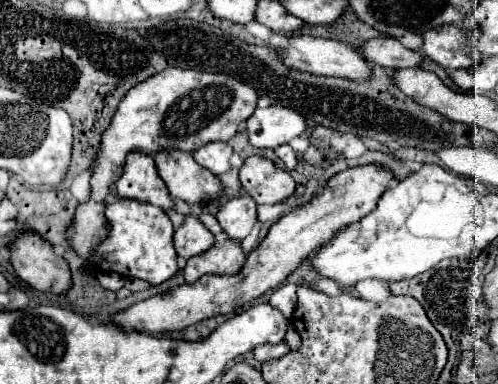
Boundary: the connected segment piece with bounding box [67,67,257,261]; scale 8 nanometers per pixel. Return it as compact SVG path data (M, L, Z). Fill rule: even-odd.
M169 67L129 89L129 93L119 103L111 125L103 133L97 165L91 175L91 199L77 207L75 217L69 225L67 239L73 251L87 261L95 245L105 239L105 197L109 195L109 185L119 179L127 153L131 153L133 149L141 149L143 153L151 151L151 155L161 149L195 151L197 147L211 141L229 141L237 133L239 123L247 121L255 107L255 89L225 73L205 73Z

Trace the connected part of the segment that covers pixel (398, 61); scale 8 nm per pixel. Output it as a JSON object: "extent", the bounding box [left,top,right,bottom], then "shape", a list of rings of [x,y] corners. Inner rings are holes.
{"extent":[359,37,421,69],"shape":[[[377,37],[369,39],[359,47],[361,53],[365,53],[365,59],[369,63],[389,67],[389,69],[401,69],[401,67],[417,67],[421,63],[421,55],[417,51],[405,49],[397,39],[393,37]]]}

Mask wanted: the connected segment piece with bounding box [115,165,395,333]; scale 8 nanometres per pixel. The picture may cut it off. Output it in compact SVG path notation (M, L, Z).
M361 165L333 175L309 203L283 215L269 229L267 237L259 243L259 247L247 255L241 273L229 277L213 277L213 275L201 277L193 285L183 283L179 287L169 289L167 293L153 295L141 303L135 303L127 311L119 313L115 323L119 323L123 329L165 333L165 331L181 331L193 323L199 323L215 315L233 313L237 307L261 297L267 289L279 287L279 283L283 283L285 277L305 257L309 257L309 253L313 253L319 245L325 245L329 239L333 239L335 231L371 213L379 197L389 189L389 183L393 179L395 175L381 165Z

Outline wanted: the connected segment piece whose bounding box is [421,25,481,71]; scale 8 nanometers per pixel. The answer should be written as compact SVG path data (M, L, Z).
M455 25L429 29L423 33L421 53L449 71L459 69L459 67L471 67L481 57L477 51L469 51L469 57L467 57L467 53L461 51L459 37L461 37L461 29Z

